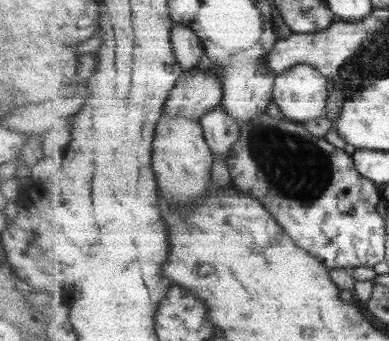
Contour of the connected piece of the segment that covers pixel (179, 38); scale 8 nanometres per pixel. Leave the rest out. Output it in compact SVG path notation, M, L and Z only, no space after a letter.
M175 23L172 28L172 47L177 62L184 71L199 66L206 54L202 38L190 26Z

